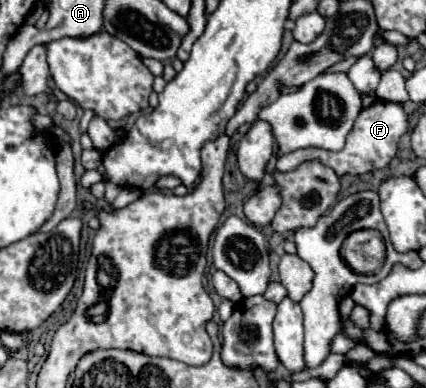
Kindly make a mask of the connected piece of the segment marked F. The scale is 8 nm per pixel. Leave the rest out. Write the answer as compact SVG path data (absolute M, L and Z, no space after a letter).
M376 100L372 106L368 106L360 112L360 116L356 118L354 130L350 130L350 134L346 138L346 146L340 152L326 152L326 150L318 150L318 148L296 150L296 152L290 152L290 154L278 158L276 170L278 172L292 172L294 168L298 168L306 160L320 160L322 164L326 164L328 168L338 172L338 176L368 174L368 172L380 170L380 168L390 164L390 160L398 152L398 142L406 132L408 132L408 114L404 112L402 104Z

